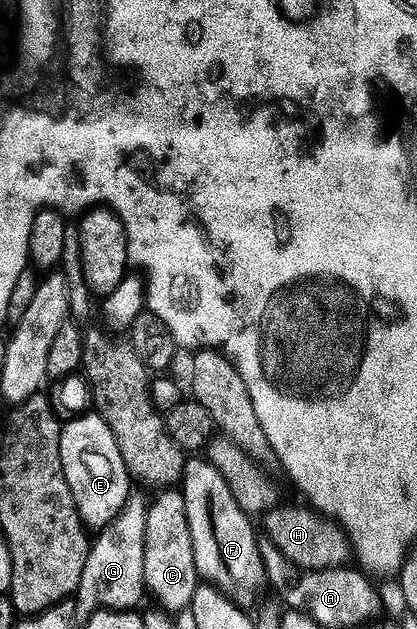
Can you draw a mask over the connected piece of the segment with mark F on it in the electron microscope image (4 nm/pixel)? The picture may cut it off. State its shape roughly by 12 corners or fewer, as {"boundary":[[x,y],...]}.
{"boundary":[[204,457],[180,490],[199,580],[243,609],[266,570],[251,516]]}

